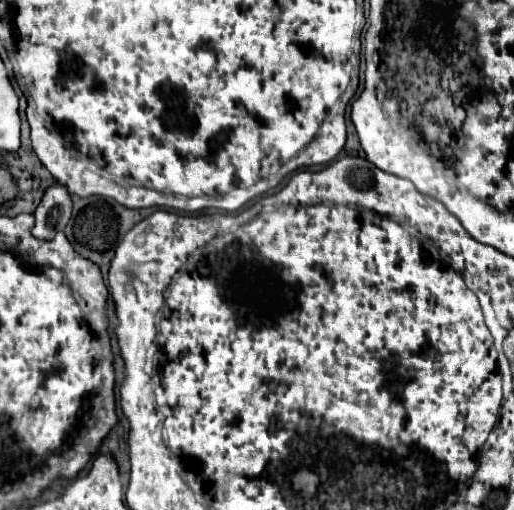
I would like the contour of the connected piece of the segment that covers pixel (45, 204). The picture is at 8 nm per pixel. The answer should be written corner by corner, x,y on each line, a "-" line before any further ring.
60,184
50,186
34,212
36,218
36,224
32,228
34,238
52,240
56,232
64,230
70,216
72,216
72,198
66,196
66,188
62,188

